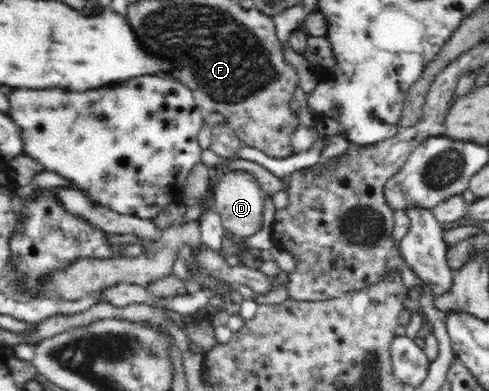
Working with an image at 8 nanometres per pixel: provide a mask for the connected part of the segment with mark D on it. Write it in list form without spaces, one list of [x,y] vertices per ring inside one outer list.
[[[228,170],[216,187],[213,209],[220,215],[225,229],[245,239],[260,231],[267,196],[250,173]]]

